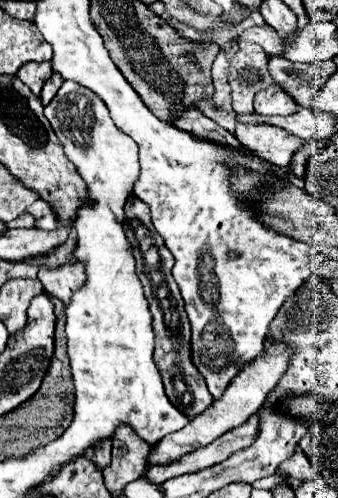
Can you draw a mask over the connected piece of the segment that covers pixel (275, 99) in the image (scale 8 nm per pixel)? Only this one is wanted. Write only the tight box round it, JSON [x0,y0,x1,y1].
[255,84,297,114]

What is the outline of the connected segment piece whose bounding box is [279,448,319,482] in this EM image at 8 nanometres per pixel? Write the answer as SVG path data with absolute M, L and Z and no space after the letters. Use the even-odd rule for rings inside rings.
M301 448L289 460L285 460L285 464L281 464L279 470L289 474L293 480L301 480L301 482L319 478L319 472L315 470L315 466L309 462L307 454Z

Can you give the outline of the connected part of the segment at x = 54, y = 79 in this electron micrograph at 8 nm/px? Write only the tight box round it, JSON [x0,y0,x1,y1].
[41,72,65,104]

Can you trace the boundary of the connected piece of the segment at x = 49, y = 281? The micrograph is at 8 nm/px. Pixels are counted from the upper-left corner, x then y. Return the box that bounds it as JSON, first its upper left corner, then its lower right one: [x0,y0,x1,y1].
[39,264,87,304]

